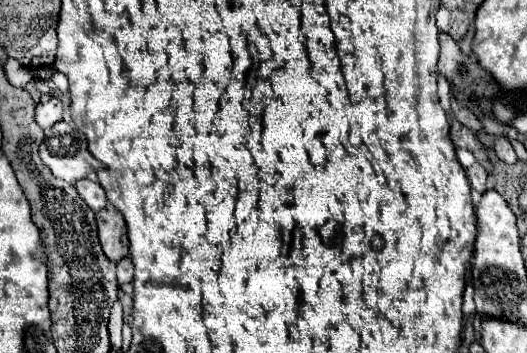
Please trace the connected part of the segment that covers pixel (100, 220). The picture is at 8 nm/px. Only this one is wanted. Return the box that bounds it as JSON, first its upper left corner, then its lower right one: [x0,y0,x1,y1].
[97,207,129,261]

